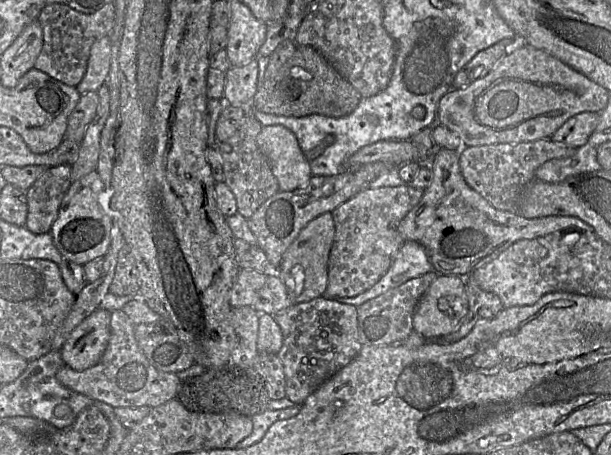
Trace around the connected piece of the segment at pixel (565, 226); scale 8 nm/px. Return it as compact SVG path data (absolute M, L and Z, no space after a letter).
M436 148L430 159L433 181L420 202L400 221L397 230L405 241L421 244L438 274L468 276L479 265L490 261L512 244L523 239L550 236L557 231L593 229L575 216L527 218L519 212L495 208L464 179L459 150Z

